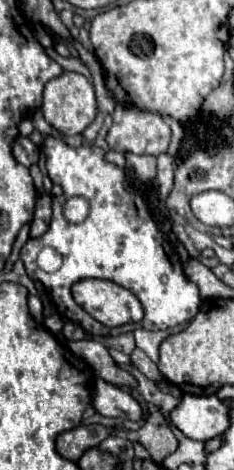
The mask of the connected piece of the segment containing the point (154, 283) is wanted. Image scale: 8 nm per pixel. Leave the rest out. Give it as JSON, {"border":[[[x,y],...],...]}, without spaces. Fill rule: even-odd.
{"border":[[[47,137],[45,143],[43,143],[43,151],[45,151],[45,157],[47,157],[47,171],[49,171],[49,177],[53,183],[57,183],[63,187],[63,197],[55,199],[55,205],[53,205],[53,221],[47,229],[45,235],[41,237],[35,237],[35,239],[29,239],[21,251],[21,259],[25,263],[25,269],[27,269],[27,275],[31,279],[37,279],[41,281],[49,291],[51,291],[51,297],[59,309],[59,313],[63,317],[67,317],[69,321],[75,321],[79,323],[87,333],[91,335],[119,335],[119,333],[127,333],[127,331],[133,331],[133,329],[169,329],[169,327],[175,327],[175,325],[181,325],[181,323],[187,323],[191,321],[197,313],[199,313],[199,305],[201,305],[201,297],[199,297],[199,289],[195,283],[191,283],[185,273],[183,273],[183,265],[181,265],[181,259],[179,259],[179,253],[175,251],[175,247],[169,243],[169,239],[161,233],[143,193],[135,187],[131,187],[131,181],[133,181],[133,171],[129,169],[123,169],[123,167],[117,167],[109,161],[105,161],[105,151],[101,147],[95,147],[95,145],[81,145],[81,147],[69,147],[65,145],[61,139],[55,139],[55,137]],[[69,197],[85,197],[89,201],[89,217],[83,221],[83,223],[67,223],[67,219],[63,217],[61,213],[61,207],[63,203],[69,199]],[[45,245],[51,245],[55,251],[59,251],[63,255],[63,265],[59,271],[55,273],[45,273],[41,271],[37,265],[35,265],[35,257],[37,253],[45,247]],[[83,277],[99,277],[99,279],[111,279],[115,283],[119,283],[121,287],[127,287],[135,297],[139,297],[141,305],[143,305],[143,311],[145,311],[145,317],[139,321],[139,323],[131,323],[131,325],[123,325],[123,327],[115,327],[115,329],[109,329],[105,327],[103,323],[95,321],[91,315],[83,313],[81,307],[77,307],[77,303],[73,301],[71,297],[71,287],[73,283],[81,281]]]}

